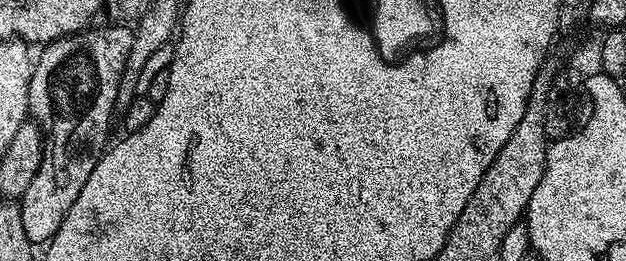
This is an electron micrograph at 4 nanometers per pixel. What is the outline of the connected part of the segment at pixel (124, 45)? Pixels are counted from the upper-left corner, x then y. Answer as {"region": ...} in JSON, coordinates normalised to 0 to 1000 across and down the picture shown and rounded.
{"region":[[[204,92],[171,96],[160,100],[155,115],[141,107],[126,130],[112,130],[105,146],[94,146],[89,161],[75,165],[51,257],[48,437],[62,467],[73,540],[70,609],[61,644],[61,674],[54,674],[48,720],[42,720],[38,755],[30,762],[29,785],[42,920],[48,920],[53,935],[81,927],[93,874],[99,874],[99,843],[105,812],[112,812],[112,782],[125,766],[125,736],[131,736],[137,690],[144,690],[144,659],[150,659],[160,594],[174,556],[173,479],[179,467],[179,421],[187,418],[185,372],[195,276],[211,195],[212,103]]]}

